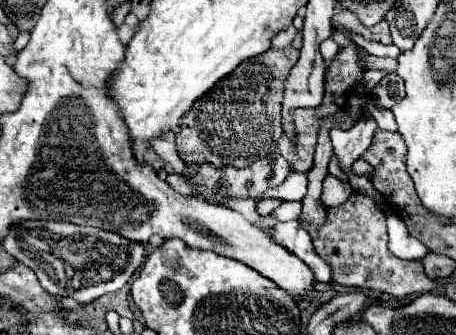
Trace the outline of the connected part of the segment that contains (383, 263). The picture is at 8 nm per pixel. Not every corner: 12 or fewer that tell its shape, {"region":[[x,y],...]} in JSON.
{"region":[[361,192],[303,224],[333,282],[403,298],[437,292],[387,248],[385,214]]}

